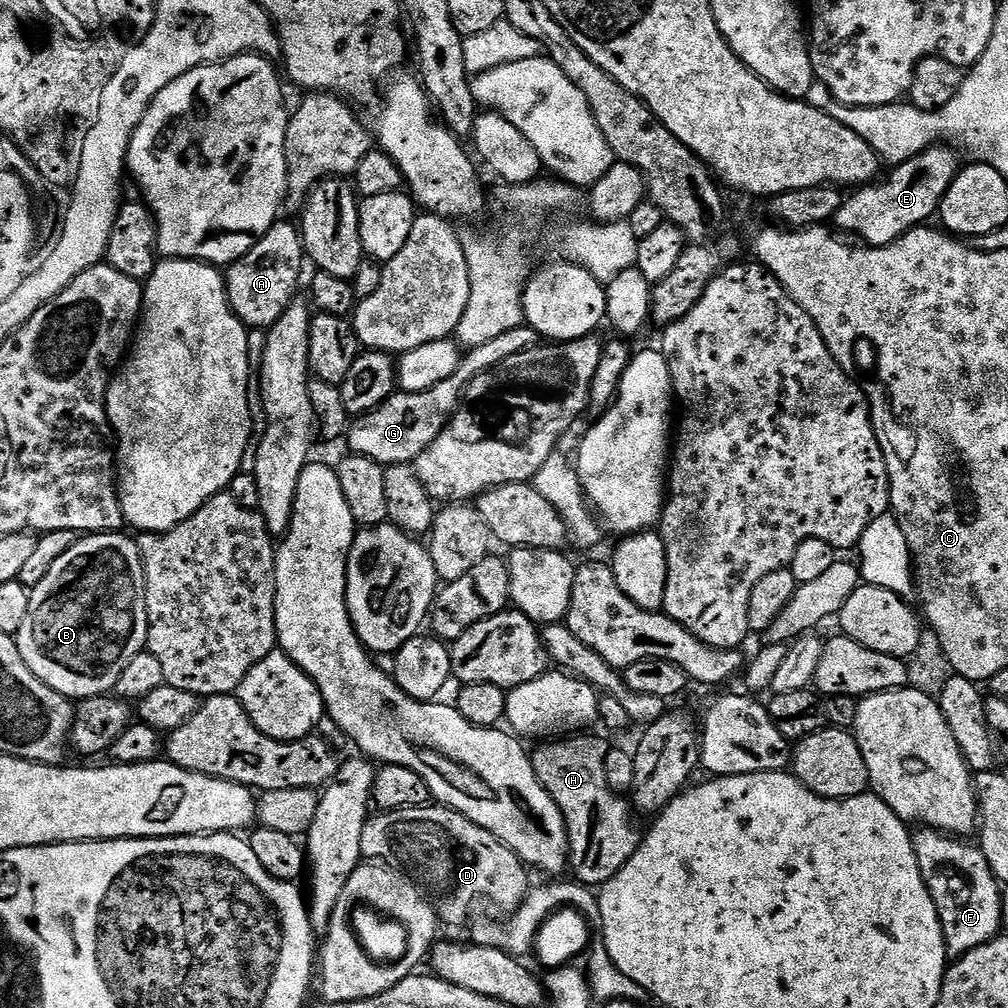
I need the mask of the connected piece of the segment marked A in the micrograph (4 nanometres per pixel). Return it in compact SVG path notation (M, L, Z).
M295 223L273 224L265 236L256 241L256 245L242 258L227 265L224 285L228 291L228 301L232 313L245 326L252 330L267 330L297 299L296 287L300 284L300 275L306 265L304 237L300 235Z

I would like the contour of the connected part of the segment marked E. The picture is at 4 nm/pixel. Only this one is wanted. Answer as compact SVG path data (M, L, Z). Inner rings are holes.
M948 146L927 148L906 162L895 165L888 177L885 175L879 182L857 187L853 191L856 193L849 195L838 210L835 227L853 232L857 236L855 239L869 248L885 248L906 235L911 228L927 225L931 221L928 219L939 213L942 198L962 167L962 161L955 154Z

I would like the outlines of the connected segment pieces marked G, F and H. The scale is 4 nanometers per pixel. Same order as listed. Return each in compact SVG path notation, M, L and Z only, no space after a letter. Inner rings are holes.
M521 326L514 330L506 330L506 334L465 351L456 367L456 373L446 378L446 382L438 382L438 386L430 386L430 390L421 392L397 390L374 410L355 417L346 433L346 441L348 440L349 446L352 447L349 449L357 456L368 456L385 466L412 464L432 445L438 434L442 434L452 413L460 404L464 388L475 376L498 366L498 362L510 358L510 354L518 354L527 348L536 347L537 343L538 333L532 328Z
M920 826L912 832L912 845L914 854L918 858L918 870L922 874L922 882L926 882L926 890L930 890L930 898L938 910L938 918L944 931L944 945L949 957L965 956L970 950L1001 935L1000 923L1004 920L1004 900L1000 897L1002 884L990 870L990 862L986 862L986 854L982 854L979 843L939 832L937 828Z
M572 734L567 738L552 738L541 743L537 752L531 753L534 774L538 782L554 798L558 810L562 810L562 818L566 822L566 860L577 881L585 886L602 886L607 880L613 880L630 862L630 858L638 850L642 839L642 828L636 825L637 817L634 809L623 795L613 792L606 782L606 754L610 744L600 736L592 734Z

